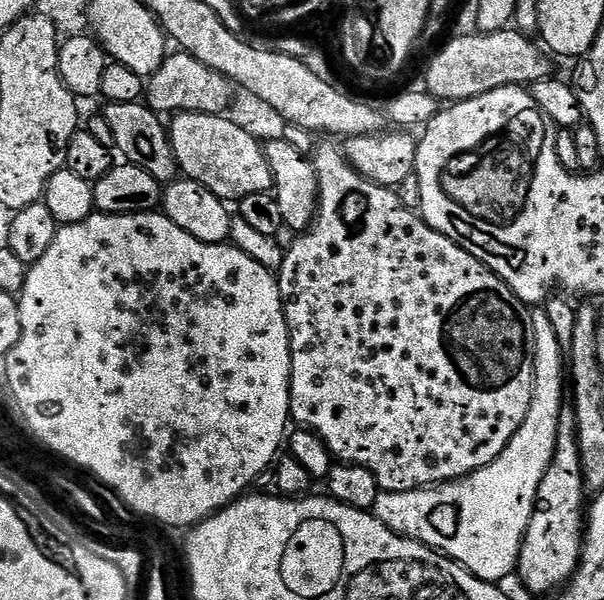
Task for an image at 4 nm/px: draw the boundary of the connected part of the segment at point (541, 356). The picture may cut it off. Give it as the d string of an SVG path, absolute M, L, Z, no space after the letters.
M538 307L530 314L532 335L534 336L534 386L532 403L524 423L512 435L508 447L488 467L477 469L458 481L447 481L441 485L399 493L379 492L373 507L373 514L380 523L384 523L394 533L402 537L411 537L414 541L424 543L430 549L451 557L469 573L474 573L482 581L502 583L509 573L513 574L518 567L518 557L522 554L522 541L530 526L534 514L534 504L540 491L540 483L550 470L558 450L558 428L562 418L562 407L568 401L568 353L560 347L560 339L546 314L545 308Z

